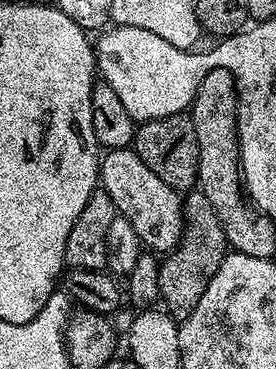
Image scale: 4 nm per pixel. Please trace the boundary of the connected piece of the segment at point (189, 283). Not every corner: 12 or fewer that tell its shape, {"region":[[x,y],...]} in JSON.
{"region":[[206,194],[183,197],[180,243],[160,260],[160,300],[189,316],[230,251]]}

